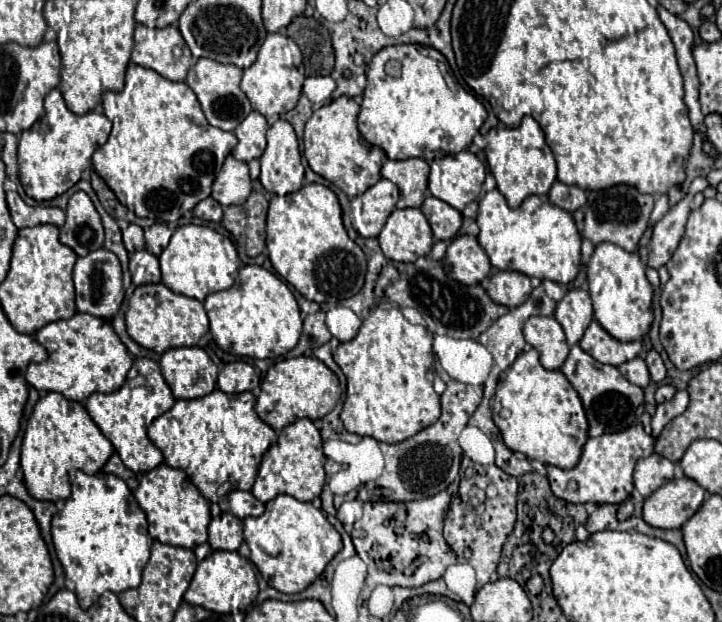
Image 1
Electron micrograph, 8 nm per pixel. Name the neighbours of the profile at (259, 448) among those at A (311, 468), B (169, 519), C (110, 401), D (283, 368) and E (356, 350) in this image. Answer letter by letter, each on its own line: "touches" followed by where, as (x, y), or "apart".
A: touches (262, 459)
B: touches (190, 480)
C: touches (150, 425)
D: touches (261, 418)
E: apart

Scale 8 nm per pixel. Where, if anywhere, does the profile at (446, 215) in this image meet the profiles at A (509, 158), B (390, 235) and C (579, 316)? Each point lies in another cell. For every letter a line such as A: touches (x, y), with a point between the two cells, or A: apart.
A: apart
B: touches (428, 223)
C: apart

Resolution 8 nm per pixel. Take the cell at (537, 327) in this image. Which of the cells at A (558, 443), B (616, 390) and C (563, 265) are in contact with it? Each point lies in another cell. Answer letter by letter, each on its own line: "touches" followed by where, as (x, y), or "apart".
A: touches (540, 361)
B: touches (565, 358)
C: apart

